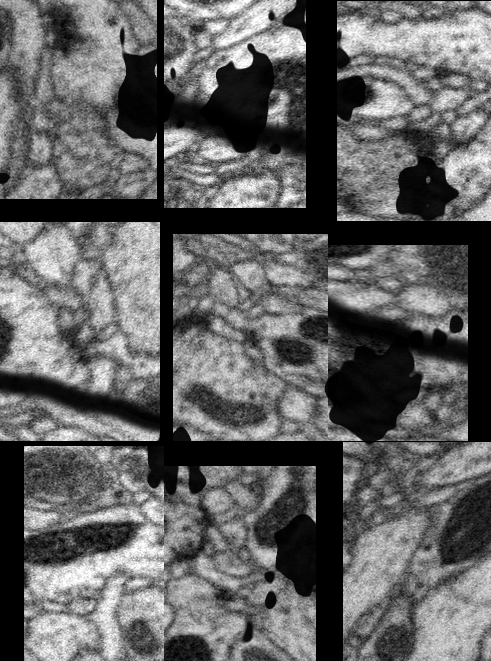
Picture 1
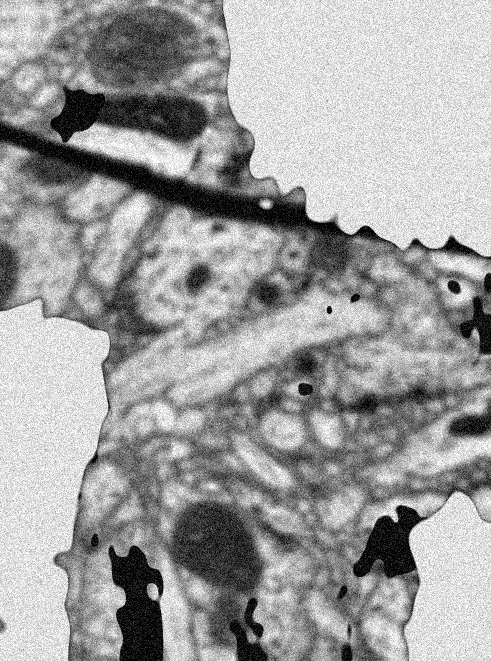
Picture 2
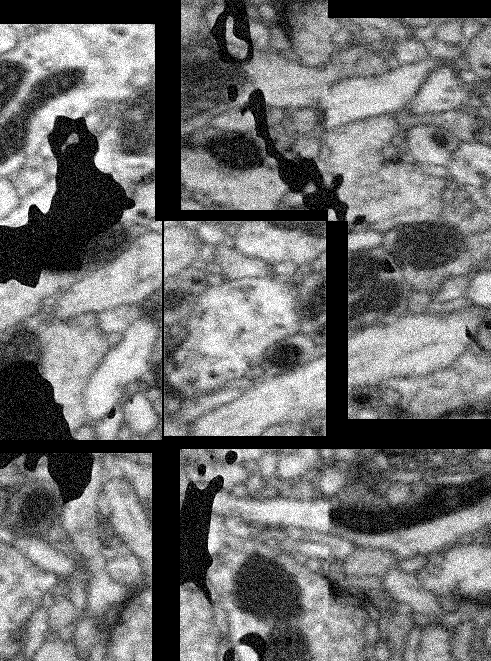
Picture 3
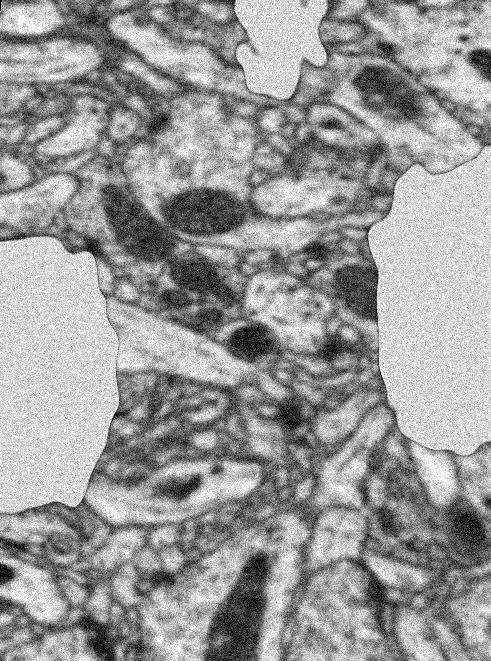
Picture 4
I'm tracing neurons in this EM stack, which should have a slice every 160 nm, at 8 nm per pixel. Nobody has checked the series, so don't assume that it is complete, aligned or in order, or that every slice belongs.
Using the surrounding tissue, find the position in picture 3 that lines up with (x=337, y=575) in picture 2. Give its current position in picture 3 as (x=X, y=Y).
(x=376, y=625)

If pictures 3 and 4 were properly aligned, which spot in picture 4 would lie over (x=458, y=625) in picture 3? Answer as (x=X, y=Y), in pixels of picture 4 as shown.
(x=67, y=579)

